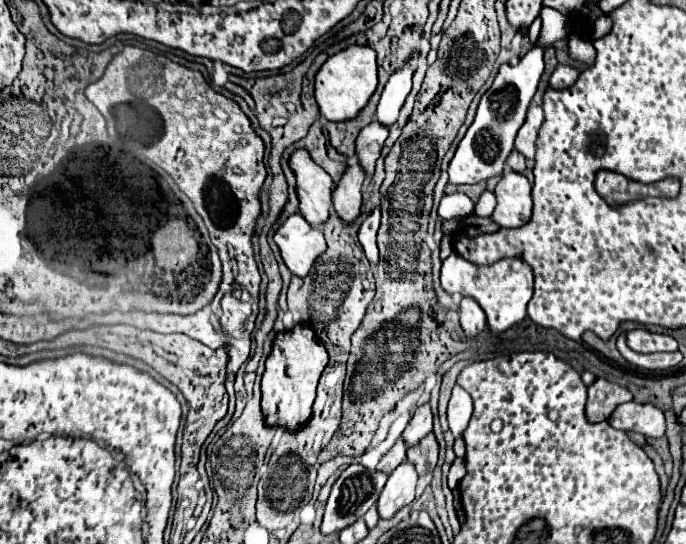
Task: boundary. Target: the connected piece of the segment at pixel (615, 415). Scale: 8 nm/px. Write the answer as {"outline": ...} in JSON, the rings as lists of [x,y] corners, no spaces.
{"outline":[[[623,403],[611,413],[610,425],[618,430],[637,431],[645,437],[665,435],[665,417],[663,411],[649,403]]]}

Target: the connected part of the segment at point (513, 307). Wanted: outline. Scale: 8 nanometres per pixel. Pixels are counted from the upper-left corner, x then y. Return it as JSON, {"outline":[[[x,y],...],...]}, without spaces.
{"outline":[[[453,253],[443,261],[441,287],[447,293],[473,297],[485,309],[491,333],[503,333],[527,317],[527,303],[533,297],[533,273],[519,259],[501,259],[495,265],[479,267]]]}

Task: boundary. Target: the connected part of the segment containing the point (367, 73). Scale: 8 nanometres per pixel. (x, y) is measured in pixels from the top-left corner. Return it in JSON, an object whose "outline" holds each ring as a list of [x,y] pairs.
{"outline":[[[347,47],[329,57],[315,77],[315,99],[321,115],[329,121],[347,121],[359,115],[377,87],[377,61],[371,47]]]}

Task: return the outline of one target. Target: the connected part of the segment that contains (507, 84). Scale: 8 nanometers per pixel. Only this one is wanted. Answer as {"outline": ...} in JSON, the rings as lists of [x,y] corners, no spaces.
{"outline":[[[543,7],[539,17],[541,17],[541,33],[539,33],[535,47],[529,53],[525,53],[517,65],[507,65],[507,63],[501,65],[493,85],[481,97],[475,121],[467,129],[465,137],[461,139],[461,143],[455,151],[455,157],[449,163],[447,173],[449,173],[451,185],[477,183],[477,181],[483,181],[483,179],[489,179],[489,177],[503,173],[505,159],[509,157],[509,153],[513,149],[515,135],[525,121],[527,107],[529,107],[529,103],[537,91],[539,79],[541,79],[543,69],[545,69],[543,53],[547,47],[551,47],[557,41],[567,37],[567,19],[563,13],[559,13],[557,9],[551,9],[551,7]]]}

